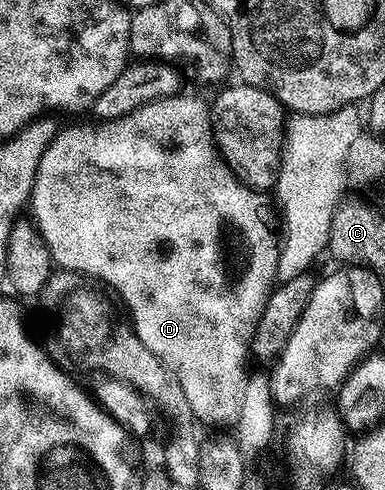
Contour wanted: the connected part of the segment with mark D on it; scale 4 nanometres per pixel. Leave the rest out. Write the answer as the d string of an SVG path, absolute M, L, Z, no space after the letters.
M185 95L165 96L162 100L153 100L123 118L98 124L88 122L89 124L73 124L70 128L62 127L43 152L43 158L39 158L39 170L35 174L35 186L33 195L29 197L28 207L33 208L32 223L58 269L75 272L94 281L102 280L121 295L121 300L129 311L127 320L134 334L179 382L183 398L187 398L192 419L202 420L205 424L232 425L236 421L237 411L241 408L241 389L247 381L245 359L248 361L251 356L249 344L253 340L255 326L263 314L265 304L269 301L269 293L273 291L278 279L279 236L275 228L273 232L272 226L269 225L269 200L265 197L268 195L256 188L248 188L226 166L225 159L217 151L217 145L213 142L210 105L206 101L204 104L193 96Z

